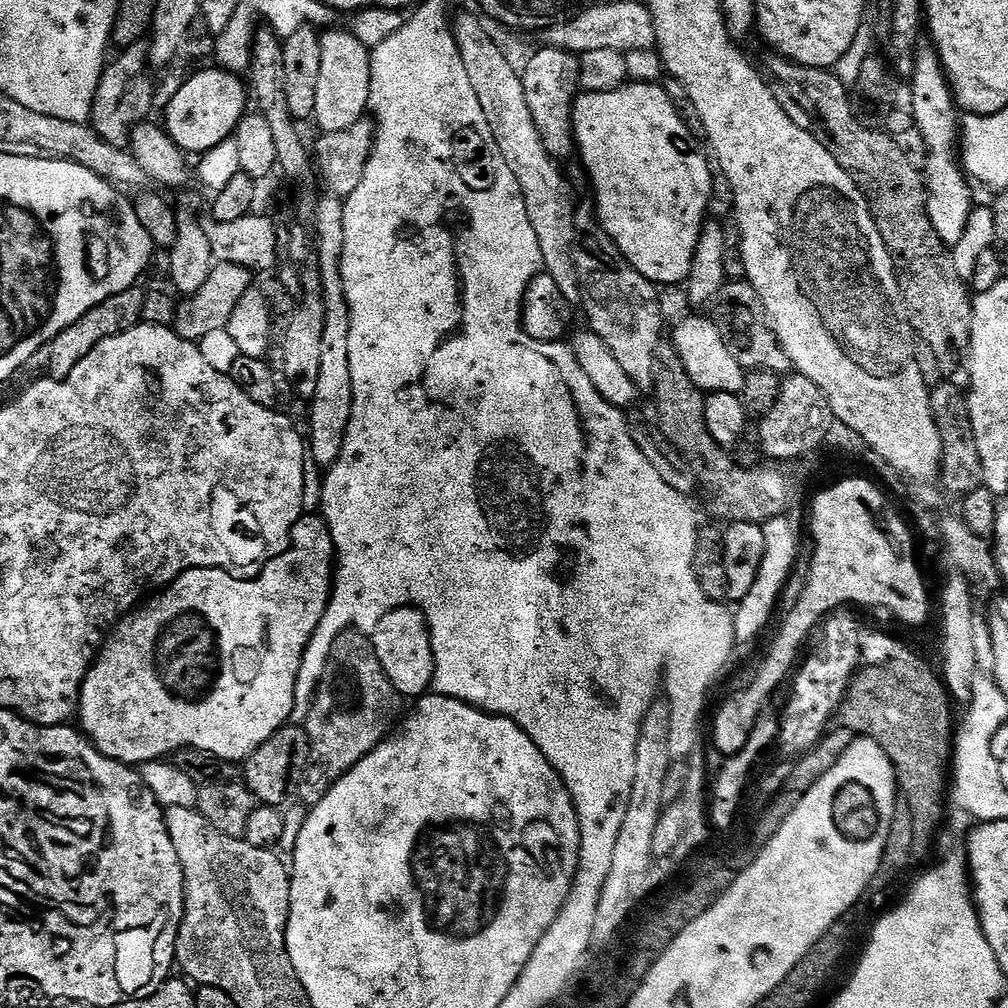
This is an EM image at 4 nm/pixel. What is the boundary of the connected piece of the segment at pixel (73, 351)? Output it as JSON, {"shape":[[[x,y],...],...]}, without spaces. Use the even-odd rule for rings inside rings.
{"shape":[[[140,286],[127,288],[106,298],[106,302],[94,306],[86,314],[82,314],[82,318],[78,318],[74,326],[66,326],[66,330],[62,330],[62,334],[58,334],[58,338],[54,338],[47,346],[47,375],[54,380],[65,380],[70,370],[74,370],[74,366],[78,366],[78,362],[82,362],[82,358],[86,358],[86,354],[90,354],[90,350],[98,346],[98,342],[106,342],[106,338],[114,338],[141,324],[145,295],[145,289],[140,289]]]}

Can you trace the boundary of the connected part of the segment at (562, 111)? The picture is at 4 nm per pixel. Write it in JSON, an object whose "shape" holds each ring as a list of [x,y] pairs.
{"shape":[[[543,47],[525,62],[524,68],[522,64],[522,90],[526,90],[526,106],[530,106],[530,118],[534,118],[534,126],[538,126],[538,138],[542,138],[546,154],[565,162],[578,152],[572,130],[572,106],[581,95],[580,56],[561,48]]]}

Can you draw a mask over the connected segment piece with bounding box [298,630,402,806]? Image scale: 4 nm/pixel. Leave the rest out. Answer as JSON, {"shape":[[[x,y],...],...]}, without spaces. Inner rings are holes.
{"shape":[[[355,630],[341,632],[340,637],[332,643],[330,658],[324,667],[316,697],[312,699],[312,707],[307,709],[308,721],[303,721],[302,724],[312,744],[312,758],[306,778],[300,782],[298,800],[305,806],[322,802],[322,798],[326,798],[326,794],[337,780],[342,779],[355,764],[362,762],[362,758],[366,758],[383,740],[388,739],[401,719],[400,703],[401,694],[394,690],[390,678],[386,678],[386,670],[382,670],[382,662],[378,662],[374,654],[371,639],[365,633]]]}

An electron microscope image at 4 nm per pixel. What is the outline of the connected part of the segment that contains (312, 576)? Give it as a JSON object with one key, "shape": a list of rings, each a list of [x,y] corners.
{"shape":[[[305,514],[292,527],[292,539],[288,549],[281,554],[279,560],[273,560],[263,569],[264,577],[261,580],[237,578],[229,572],[223,572],[220,567],[195,568],[181,574],[177,580],[173,580],[159,594],[153,595],[143,606],[137,607],[123,617],[105,640],[104,647],[100,649],[94,663],[89,667],[88,675],[84,677],[84,685],[80,688],[78,724],[84,735],[91,740],[99,752],[129,766],[139,766],[148,763],[149,760],[171,757],[180,748],[208,751],[224,761],[247,760],[254,750],[258,750],[258,746],[262,746],[262,742],[269,740],[277,730],[291,721],[288,719],[296,708],[296,683],[298,670],[302,666],[302,654],[314,630],[318,630],[318,622],[322,622],[322,614],[326,614],[328,598],[332,594],[334,583],[335,559],[336,547],[323,515]]]}

